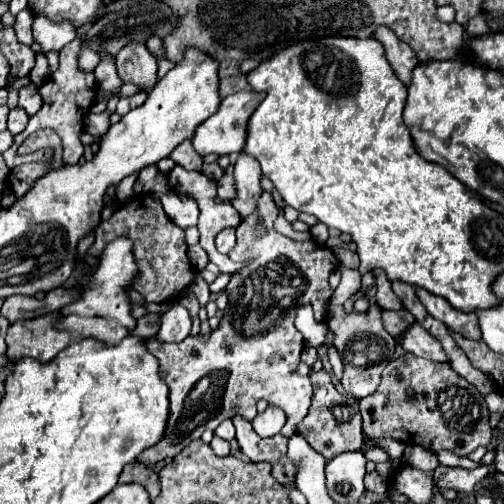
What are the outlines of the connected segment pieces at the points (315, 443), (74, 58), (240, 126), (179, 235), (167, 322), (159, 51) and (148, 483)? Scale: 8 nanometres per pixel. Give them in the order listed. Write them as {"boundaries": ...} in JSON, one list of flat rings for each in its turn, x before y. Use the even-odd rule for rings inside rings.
{"boundaries":[[[310,370,310,382,314,386,314,396,312,396,312,406,306,414,306,418,298,424,296,432,306,438,306,442,320,452,326,460,332,456,346,452,346,450,364,450,366,448,366,438,362,434,362,416,360,416,360,402,352,396,340,394,326,370],[334,406,340,406,340,414,334,414]],[[76,38,66,44,62,50,60,50,60,68,58,72,40,88,40,94,42,94,42,108,38,110,38,114,34,114,26,126,26,130,18,136,14,136,14,144,4,152,4,160,8,162,8,158,12,158,12,154,18,152,18,146,24,142,26,136,30,136,32,132,40,130,40,128,52,128,60,140,62,140,62,146,82,146,80,142,80,132,82,132,82,118,84,114,88,112,88,108,92,106,94,98,96,98,96,90,90,88,90,74,88,72,82,72,78,68,78,57,81,51,81,40]],[[244,90,244,92,236,92,228,98,224,98,218,106,218,110,208,118,204,120,194,136,192,136,192,144,194,144,194,150,200,154,200,156,206,156,206,154,232,154,232,152,240,152,240,148,244,146,244,124,248,120,248,116,256,110,256,104,260,104,260,92,252,92,252,90]],[[134,196,120,210,112,214,110,220,102,222,96,230,96,240,88,248,90,256,100,256,108,242,116,240,116,236,128,236,134,242,134,260,138,266,138,274,132,282,134,290,138,290,146,302,166,302,178,298,178,294,192,280,192,264,186,254,184,232,178,232,178,226,170,222,160,202,148,196]],[[172,304,168,312,162,314,162,326,158,332,158,338,162,342,182,342,190,334,190,314,184,306]],[[150,36,148,40,146,40,146,48,158,58,158,60,162,60,162,58,166,58,166,52,164,52,164,44,162,44,162,40,160,38,156,38,156,36]],[[132,462,132,464,126,464,120,478,118,478,120,484,126,484,126,482,138,482,142,484,148,494,150,494,150,500,154,500,160,492,160,482,158,482,158,474,148,468,146,464,140,464,140,462]]]}

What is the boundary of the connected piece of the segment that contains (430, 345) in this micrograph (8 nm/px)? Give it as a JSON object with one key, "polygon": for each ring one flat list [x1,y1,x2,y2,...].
{"polygon":[[418,322,410,324,408,330,400,334,398,344,414,356,422,356,422,358,428,358,434,362,446,362,448,360,440,342,436,338,432,338]]}

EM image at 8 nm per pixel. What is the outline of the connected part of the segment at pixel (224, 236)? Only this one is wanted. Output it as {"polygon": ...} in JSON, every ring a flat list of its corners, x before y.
{"polygon":[[226,228,226,230,222,230,222,232,216,236,216,248,218,248,222,254,228,254,234,246,236,246,236,232,234,232,234,228]]}

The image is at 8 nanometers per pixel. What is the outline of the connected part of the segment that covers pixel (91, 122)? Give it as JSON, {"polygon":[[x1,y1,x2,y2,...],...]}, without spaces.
{"polygon":[[102,112,102,114,88,114,84,118,84,130,92,136,102,136,106,132,106,128,110,126,108,122,108,112]]}

